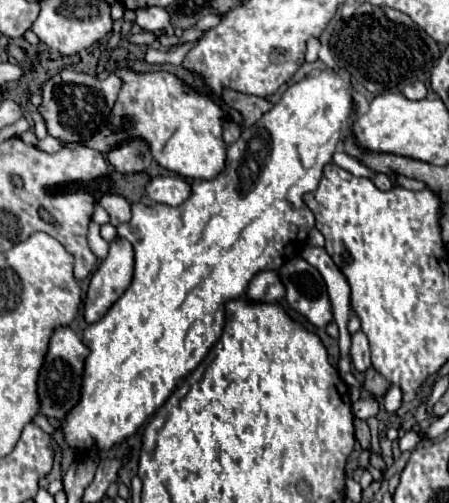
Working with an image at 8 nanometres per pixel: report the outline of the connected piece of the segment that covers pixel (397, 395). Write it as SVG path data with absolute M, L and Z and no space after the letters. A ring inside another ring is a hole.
M391 385L391 387L389 387L389 391L387 391L387 393L385 393L385 397L383 397L385 409L387 409L389 413L395 413L395 411L399 409L399 405L401 405L401 397L403 397L403 393L401 393L399 385Z

